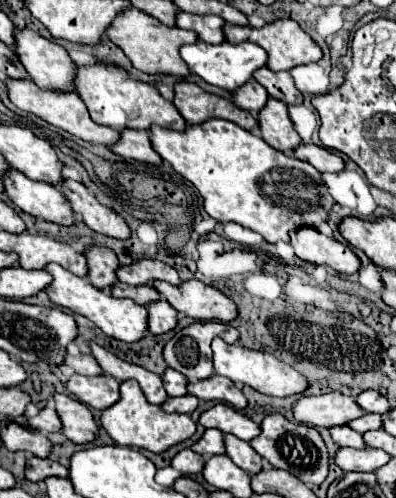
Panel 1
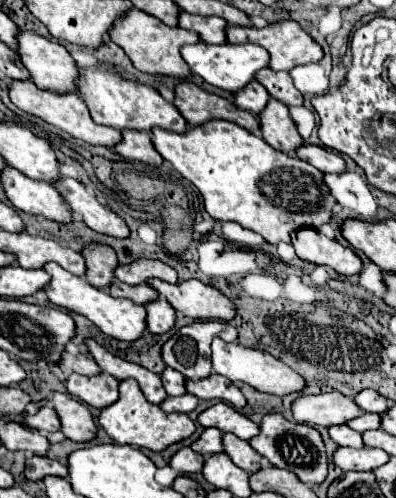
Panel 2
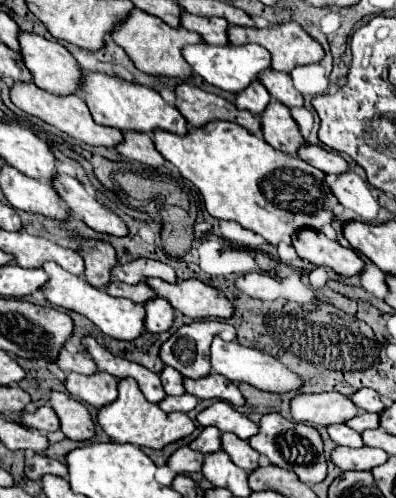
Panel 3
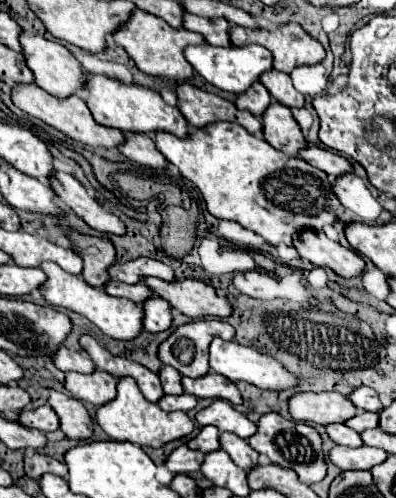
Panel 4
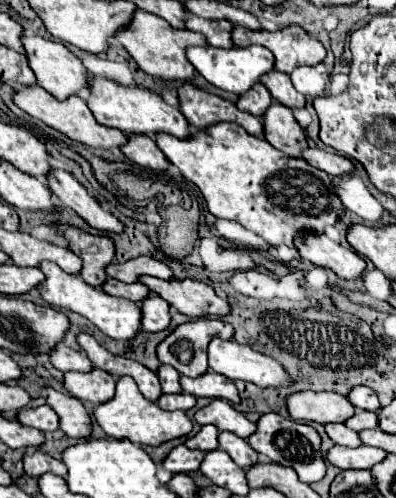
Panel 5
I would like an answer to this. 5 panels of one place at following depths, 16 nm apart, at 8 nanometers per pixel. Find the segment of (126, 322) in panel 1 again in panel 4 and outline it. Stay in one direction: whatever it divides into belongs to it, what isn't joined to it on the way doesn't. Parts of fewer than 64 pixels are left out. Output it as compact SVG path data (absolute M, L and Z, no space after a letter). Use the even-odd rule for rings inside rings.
M44 262L42 270L46 272L48 280L40 286L40 292L52 306L60 306L72 312L78 312L86 316L90 322L94 322L106 336L116 338L116 340L132 340L136 338L144 328L142 328L142 318L144 318L144 308L142 304L136 304L126 298L114 298L106 294L102 288L94 288L88 282L82 280L82 276L74 276L70 272L64 272L58 264L54 262Z

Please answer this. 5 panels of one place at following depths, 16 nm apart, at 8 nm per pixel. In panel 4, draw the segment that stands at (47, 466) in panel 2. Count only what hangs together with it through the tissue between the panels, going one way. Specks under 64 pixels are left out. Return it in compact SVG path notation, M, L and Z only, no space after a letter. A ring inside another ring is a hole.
M40 452L28 454L24 458L24 470L26 470L26 476L32 478L32 480L40 480L44 474L56 474L56 476L62 476L62 478L68 476L66 464L54 460L46 454L40 454Z

